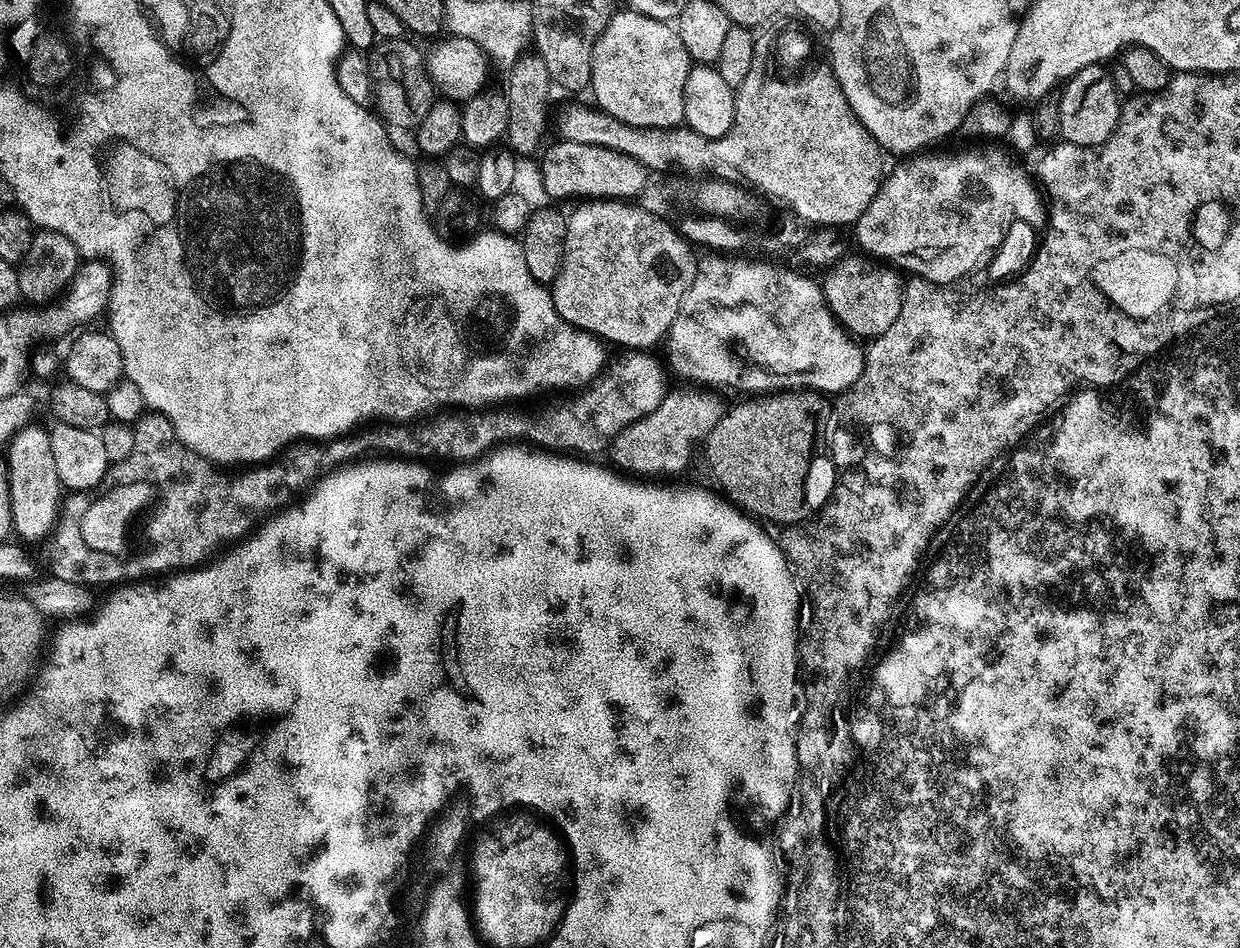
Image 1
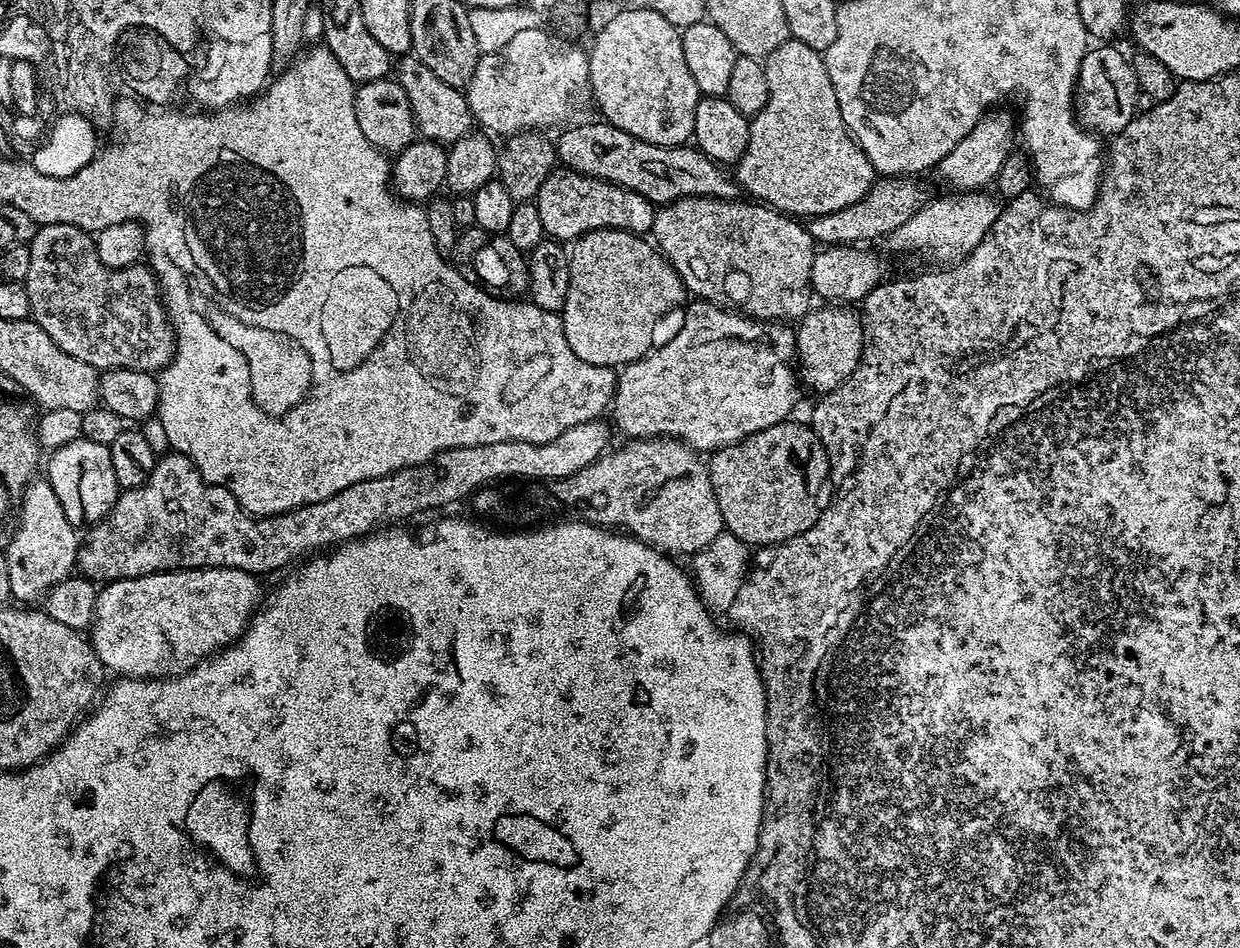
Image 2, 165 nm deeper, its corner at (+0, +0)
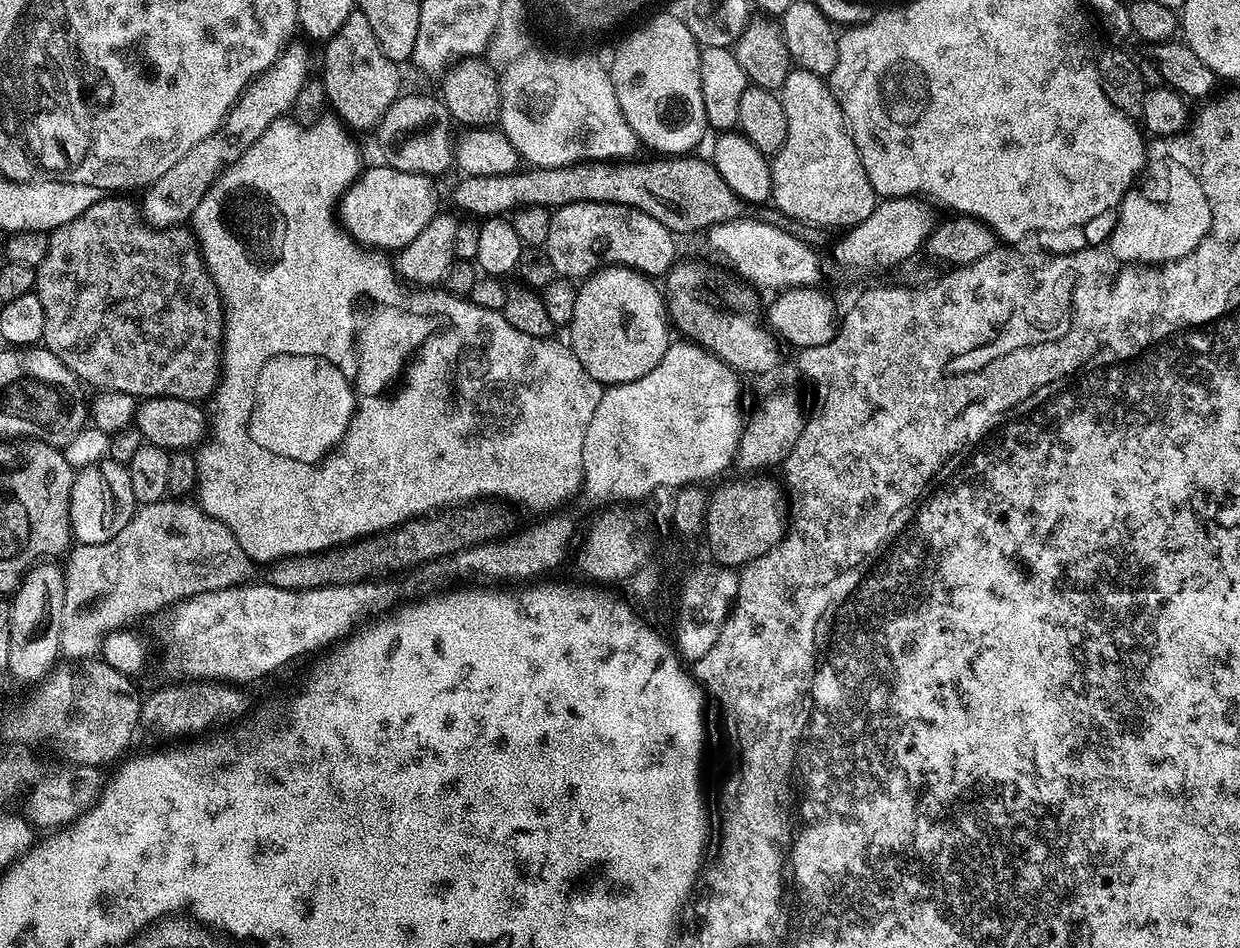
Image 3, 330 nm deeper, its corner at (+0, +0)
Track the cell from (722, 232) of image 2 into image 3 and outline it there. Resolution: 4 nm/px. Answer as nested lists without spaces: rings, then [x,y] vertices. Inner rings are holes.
[[[681,259],[668,269],[662,280],[666,293],[666,307],[671,323],[681,332],[681,337],[713,352],[741,374],[747,372],[772,372],[780,364],[780,346],[776,332],[752,312],[739,312],[732,308],[732,300],[740,304],[747,298],[749,289],[732,288],[728,296],[712,281],[712,268],[700,260]]]

